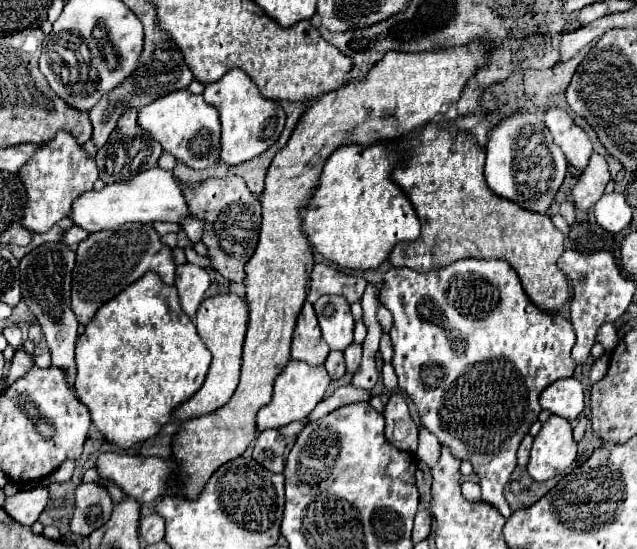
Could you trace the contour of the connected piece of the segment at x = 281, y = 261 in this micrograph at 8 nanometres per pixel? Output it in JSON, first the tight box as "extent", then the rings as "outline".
{"extent":[174,44,486,498],"outline":[[[470,44],[468,48],[448,48],[440,52],[420,52],[420,54],[404,54],[404,52],[388,52],[380,62],[368,70],[368,74],[360,80],[348,82],[334,92],[326,92],[324,96],[316,98],[302,118],[298,120],[288,144],[274,156],[272,166],[266,174],[266,188],[260,196],[262,202],[262,228],[260,228],[260,240],[256,246],[256,252],[246,264],[246,304],[248,304],[248,330],[242,350],[242,374],[240,384],[236,392],[232,394],[230,402],[226,402],[222,408],[214,410],[212,414],[198,416],[192,420],[182,422],[180,432],[174,436],[174,458],[180,466],[180,482],[186,484],[184,494],[188,498],[196,498],[200,494],[206,480],[222,466],[224,462],[238,458],[248,444],[258,436],[256,430],[256,414],[262,406],[266,406],[272,398],[272,384],[274,378],[280,374],[280,370],[290,360],[290,344],[296,328],[296,318],[302,310],[302,304],[306,302],[308,294],[308,278],[310,270],[314,266],[312,258],[312,246],[302,230],[302,216],[300,210],[306,208],[310,202],[310,196],[316,192],[322,168],[328,160],[328,156],[344,144],[360,144],[360,146],[372,146],[376,142],[384,140],[398,140],[402,136],[408,136],[414,132],[414,128],[422,128],[428,122],[434,122],[442,118],[448,108],[460,98],[462,88],[466,86],[468,78],[482,66],[486,58],[486,50],[480,44]]]}

